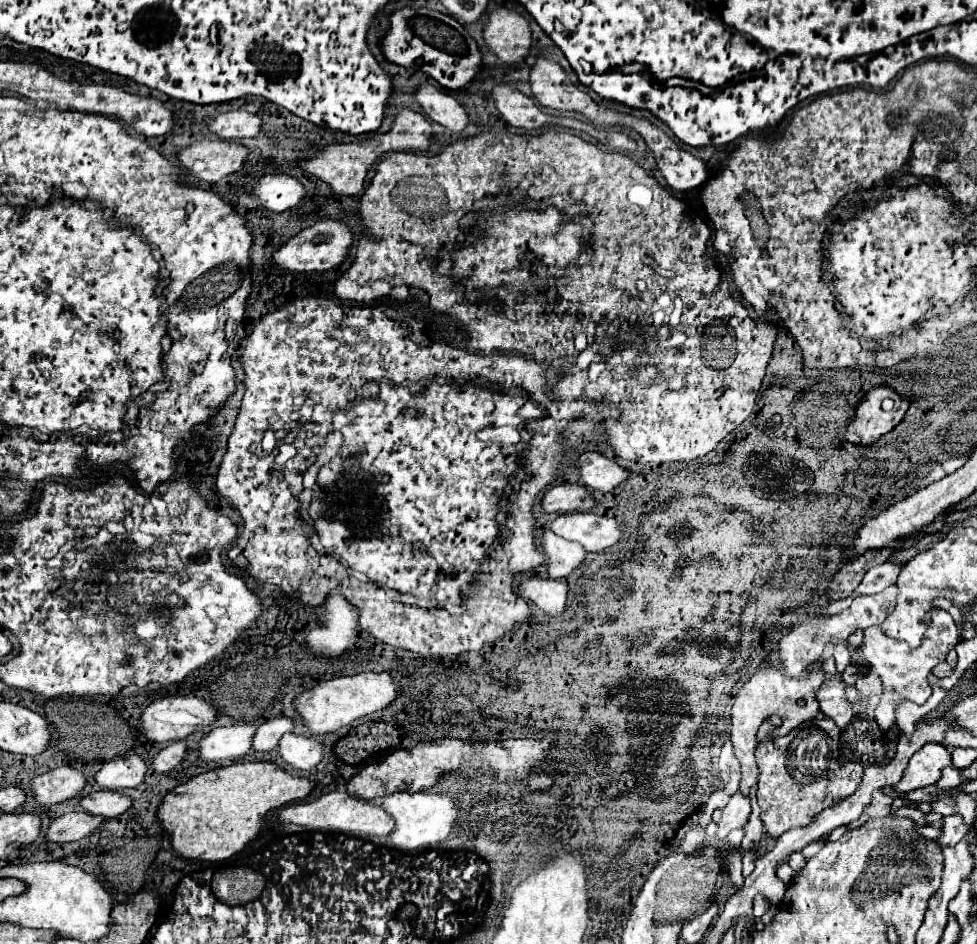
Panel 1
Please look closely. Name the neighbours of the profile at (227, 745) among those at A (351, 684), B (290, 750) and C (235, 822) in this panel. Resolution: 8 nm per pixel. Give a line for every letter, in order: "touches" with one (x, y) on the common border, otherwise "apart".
A: apart
B: apart
C: touches (232, 761)

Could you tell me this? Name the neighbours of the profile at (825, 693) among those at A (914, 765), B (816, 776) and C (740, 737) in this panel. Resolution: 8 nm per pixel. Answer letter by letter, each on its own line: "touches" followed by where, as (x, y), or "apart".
A: apart
B: touches (832, 720)
C: touches (816, 697)

